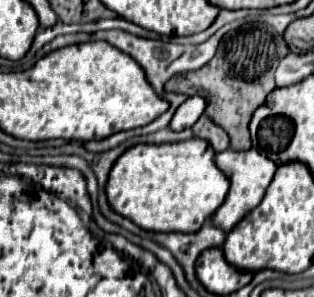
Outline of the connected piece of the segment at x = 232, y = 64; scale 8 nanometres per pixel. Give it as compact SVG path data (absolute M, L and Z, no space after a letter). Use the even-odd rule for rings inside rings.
M237 21L229 33L225 33L217 55L209 65L193 73L179 73L165 83L167 91L181 91L187 95L201 95L209 101L205 115L209 115L217 125L221 125L231 137L231 149L245 151L251 147L249 137L249 121L251 115L265 97L277 87L275 85L275 69L279 61L289 53L289 45L285 45L285 37L277 33L273 27L263 21Z

